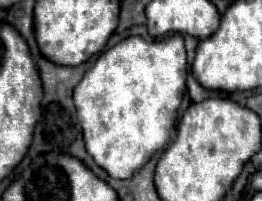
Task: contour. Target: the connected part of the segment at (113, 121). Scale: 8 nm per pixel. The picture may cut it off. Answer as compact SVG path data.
M181 34L147 42L129 36L103 52L91 70L73 90L76 115L83 128L83 140L93 160L119 180L133 174L173 136L177 110L185 94L187 56Z

